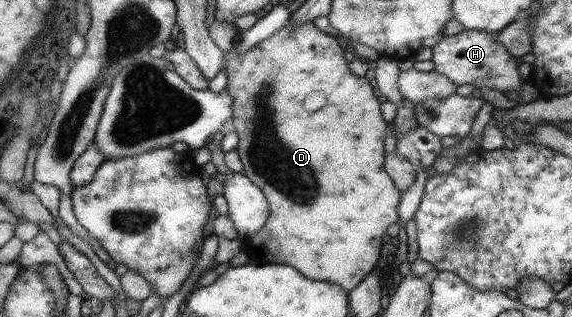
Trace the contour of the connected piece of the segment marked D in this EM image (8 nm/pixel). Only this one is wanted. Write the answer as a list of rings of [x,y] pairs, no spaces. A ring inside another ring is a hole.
[[[291,19],[283,30],[279,30],[273,37],[252,46],[251,50],[245,54],[237,54],[237,43],[240,37],[235,39],[235,45],[225,56],[225,72],[228,75],[227,93],[233,99],[233,119],[230,127],[238,133],[239,143],[237,153],[244,166],[243,175],[249,178],[267,198],[270,216],[263,229],[256,233],[251,239],[243,242],[243,250],[252,261],[259,261],[259,264],[277,264],[288,265],[299,270],[305,277],[313,281],[328,281],[343,288],[346,292],[355,289],[369,275],[373,268],[377,268],[379,261],[380,248],[382,243],[381,237],[386,232],[387,227],[400,221],[397,213],[397,206],[401,199],[400,191],[395,187],[394,181],[384,171],[385,155],[383,146],[386,131],[389,123],[381,116],[381,103],[374,93],[374,88],[365,76],[358,77],[350,71],[348,62],[345,60],[343,49],[339,46],[337,37],[329,36],[319,31],[314,22],[301,23],[301,26],[293,28]],[[313,93],[323,93],[327,98],[327,103],[321,107],[321,111],[307,111],[305,109],[305,99],[311,97]]]

